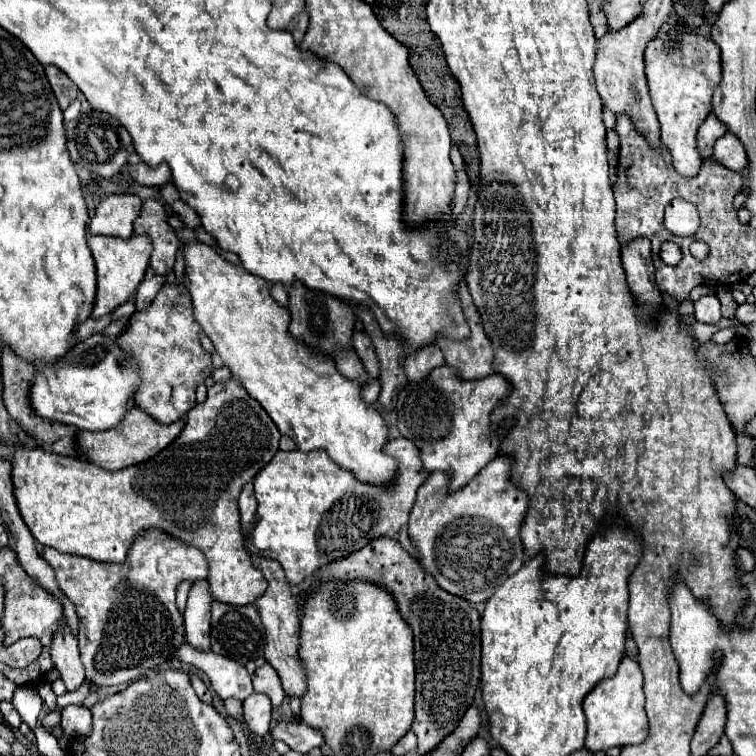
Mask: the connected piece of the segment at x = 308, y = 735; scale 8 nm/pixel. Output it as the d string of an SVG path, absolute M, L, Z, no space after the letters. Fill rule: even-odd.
M291 721L277 723L271 734L274 740L285 741L291 749L301 751L301 753L307 753L309 749L323 745L321 733L303 723L299 723L299 725L293 725Z

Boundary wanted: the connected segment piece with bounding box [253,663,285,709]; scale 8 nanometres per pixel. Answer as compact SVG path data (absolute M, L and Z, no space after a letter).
M265 663L263 667L259 667L253 675L253 687L257 693L263 693L271 699L273 709L277 709L283 699L285 699L285 691L281 687L281 679L277 675L277 671L273 671L273 667L269 663Z

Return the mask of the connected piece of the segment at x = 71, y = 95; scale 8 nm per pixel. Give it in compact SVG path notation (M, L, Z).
M53 65L45 67L45 75L47 75L49 83L51 83L51 89L53 89L61 109L67 109L67 105L73 103L77 99L77 95L79 95L77 85L59 67L53 67Z

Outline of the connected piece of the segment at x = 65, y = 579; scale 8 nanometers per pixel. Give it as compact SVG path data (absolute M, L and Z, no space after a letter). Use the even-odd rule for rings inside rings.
M145 531L127 553L125 563L97 563L87 557L65 555L55 549L45 549L43 559L55 569L57 583L67 599L73 601L79 617L79 651L85 665L85 679L97 687L127 685L133 679L143 679L147 673L163 663L173 663L175 651L185 643L183 615L175 605L175 591L179 583L197 583L207 579L207 561L201 551L177 541L175 537L161 535L161 531Z

